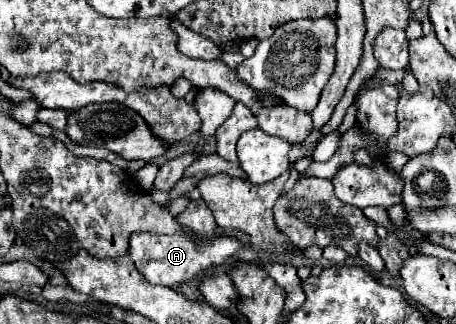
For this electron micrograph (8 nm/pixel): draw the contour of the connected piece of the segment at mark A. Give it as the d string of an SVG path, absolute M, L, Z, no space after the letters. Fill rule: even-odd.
M192 200L186 206L186 210L180 216L176 216L176 222L182 228L188 228L190 232L176 232L176 234L136 232L130 238L130 258L150 284L162 284L162 286L186 284L192 278L200 276L202 272L234 258L242 246L238 238L218 234L212 210L208 210L204 200Z

